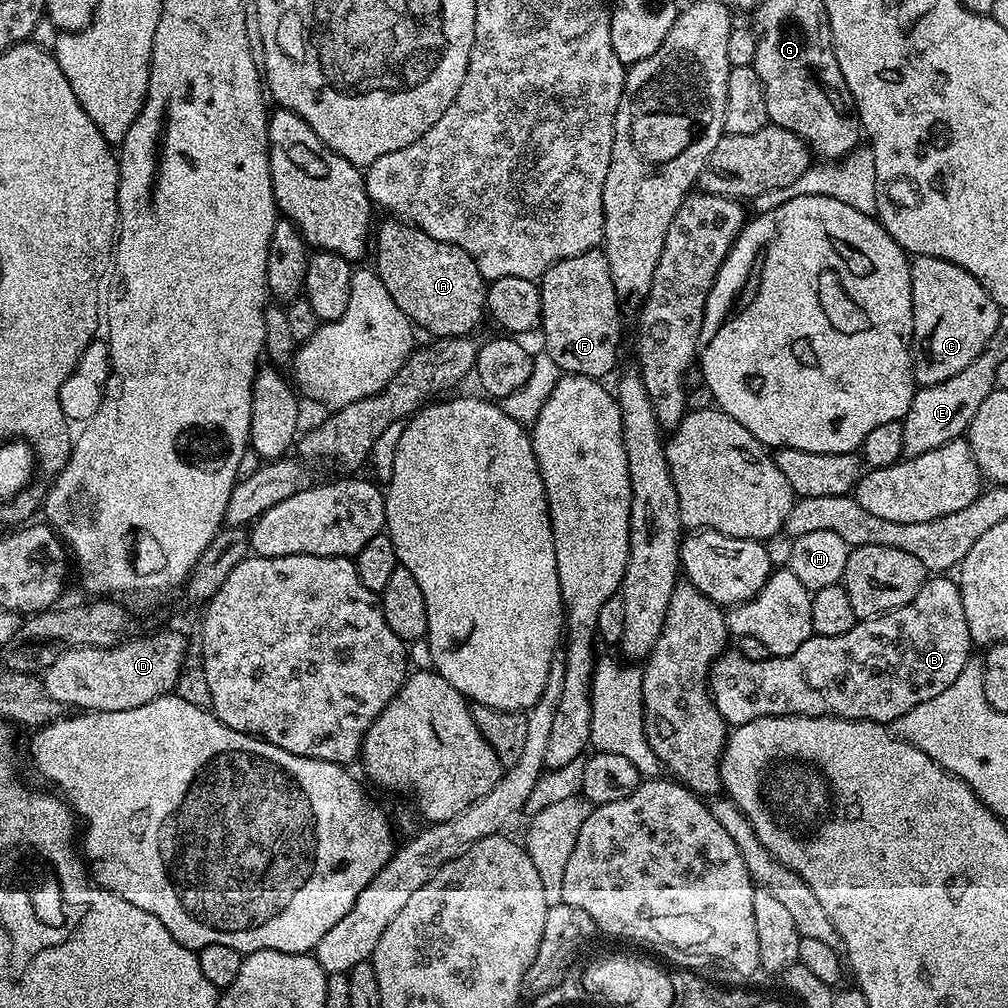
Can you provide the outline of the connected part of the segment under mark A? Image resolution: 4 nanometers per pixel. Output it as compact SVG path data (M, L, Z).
M399 218L384 219L388 220L382 221L381 224L379 221L378 227L374 232L374 252L376 248L376 264L374 263L374 271L378 274L382 286L386 286L390 298L394 298L394 302L398 302L398 310L402 310L402 314L406 314L408 319L412 321L417 329L425 328L430 334L429 337L472 336L473 333L475 333L475 328L478 327L483 320L486 320L486 305L488 303L486 281L484 276L478 270L474 258L470 258L470 254L466 254L466 250L462 250L462 246L451 244L450 242L438 242L438 238L430 238L430 234L426 234L422 229L416 228L412 224L404 223L404 221Z

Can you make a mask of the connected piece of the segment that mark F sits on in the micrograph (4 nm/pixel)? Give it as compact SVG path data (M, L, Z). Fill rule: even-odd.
M603 251L583 252L574 258L566 258L550 266L538 281L540 285L540 328L544 332L543 351L560 367L561 373L570 376L604 378L616 364L620 352L620 311L622 305L616 296L614 282L610 278L610 266Z

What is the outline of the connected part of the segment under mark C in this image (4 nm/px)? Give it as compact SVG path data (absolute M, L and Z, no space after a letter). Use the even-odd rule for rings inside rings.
M933 256L911 257L910 290L914 310L912 379L920 386L946 382L982 354L998 326L1002 309L974 274Z

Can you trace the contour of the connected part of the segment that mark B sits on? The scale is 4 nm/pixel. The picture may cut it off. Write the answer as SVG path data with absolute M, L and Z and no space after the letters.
M936 574L925 580L922 590L906 606L902 606L893 612L887 612L884 616L876 616L872 620L862 620L856 623L846 634L837 636L813 635L794 654L789 656L769 655L766 660L755 660L746 658L739 650L725 650L721 656L712 664L712 672L708 676L708 686L712 693L712 701L718 706L722 718L730 726L739 726L746 722L754 722L763 716L837 716L843 720L872 720L876 724L891 725L893 720L902 718L914 706L922 706L922 702L930 702L930 698L938 698L958 674L962 674L962 666L966 666L968 657L973 655L974 645L970 638L970 626L966 626L966 610L962 610L962 594L960 585L951 575Z

